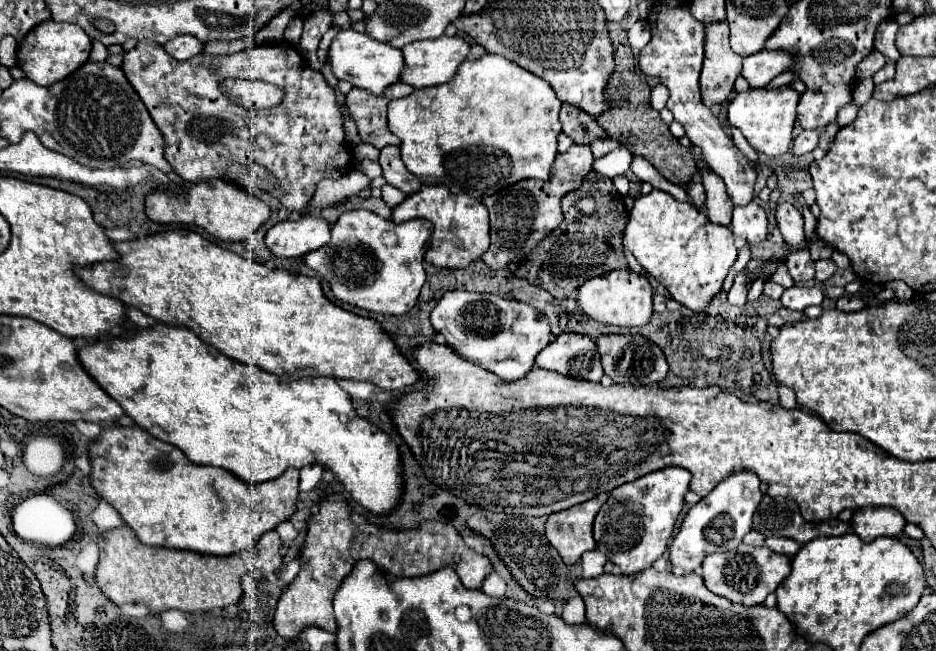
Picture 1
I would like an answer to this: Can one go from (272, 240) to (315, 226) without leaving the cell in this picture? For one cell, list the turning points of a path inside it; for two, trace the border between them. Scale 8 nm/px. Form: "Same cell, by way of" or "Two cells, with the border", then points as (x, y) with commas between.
Same cell, by way of (280, 232)

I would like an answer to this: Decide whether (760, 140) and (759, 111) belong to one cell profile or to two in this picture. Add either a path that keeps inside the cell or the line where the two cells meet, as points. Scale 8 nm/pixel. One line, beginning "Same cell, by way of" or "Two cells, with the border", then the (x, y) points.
Same cell, by way of (760, 133)

